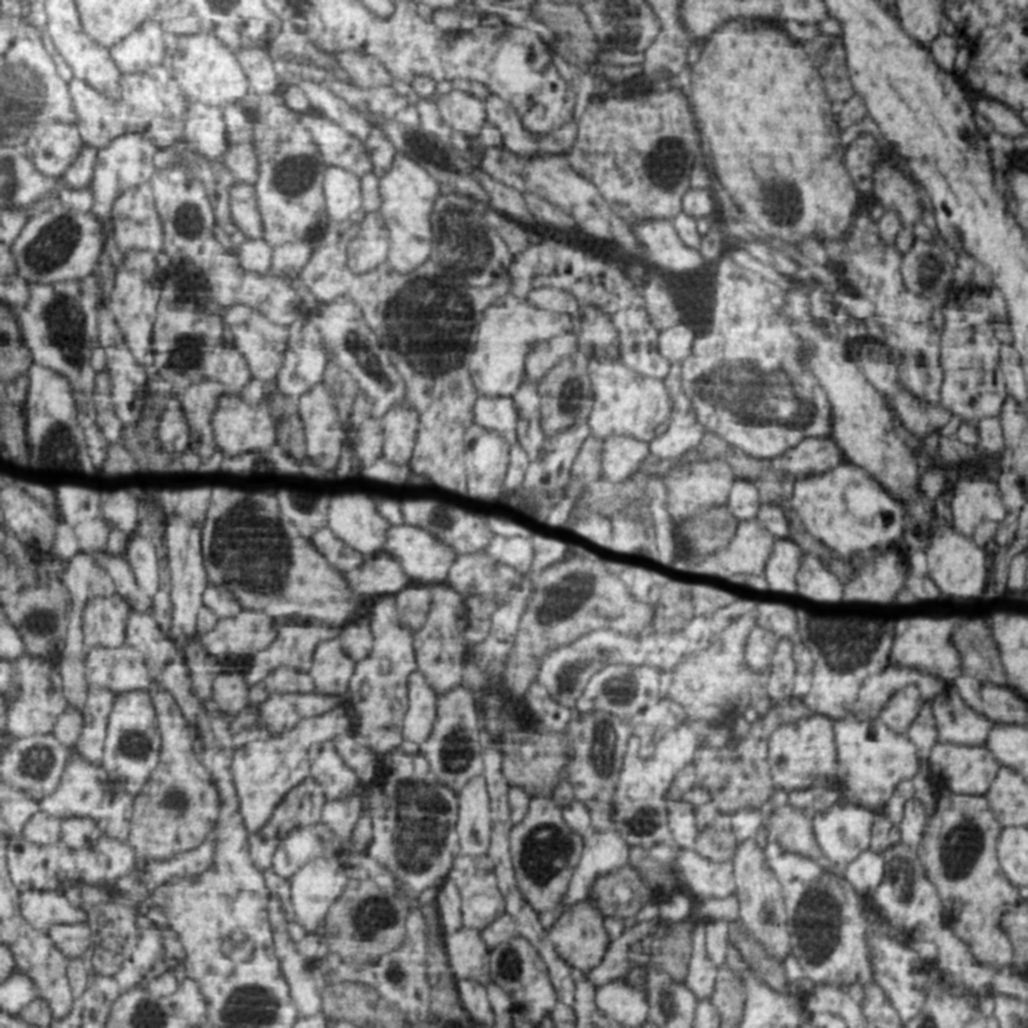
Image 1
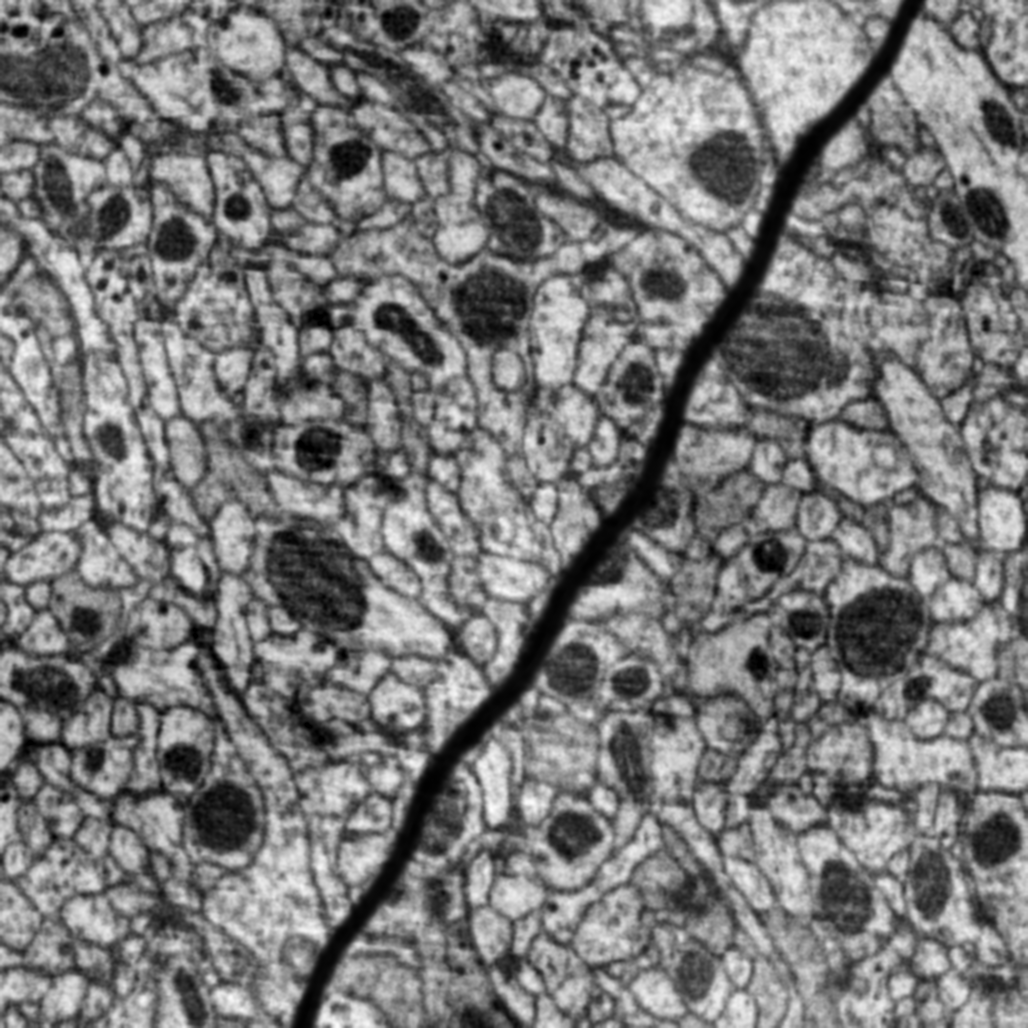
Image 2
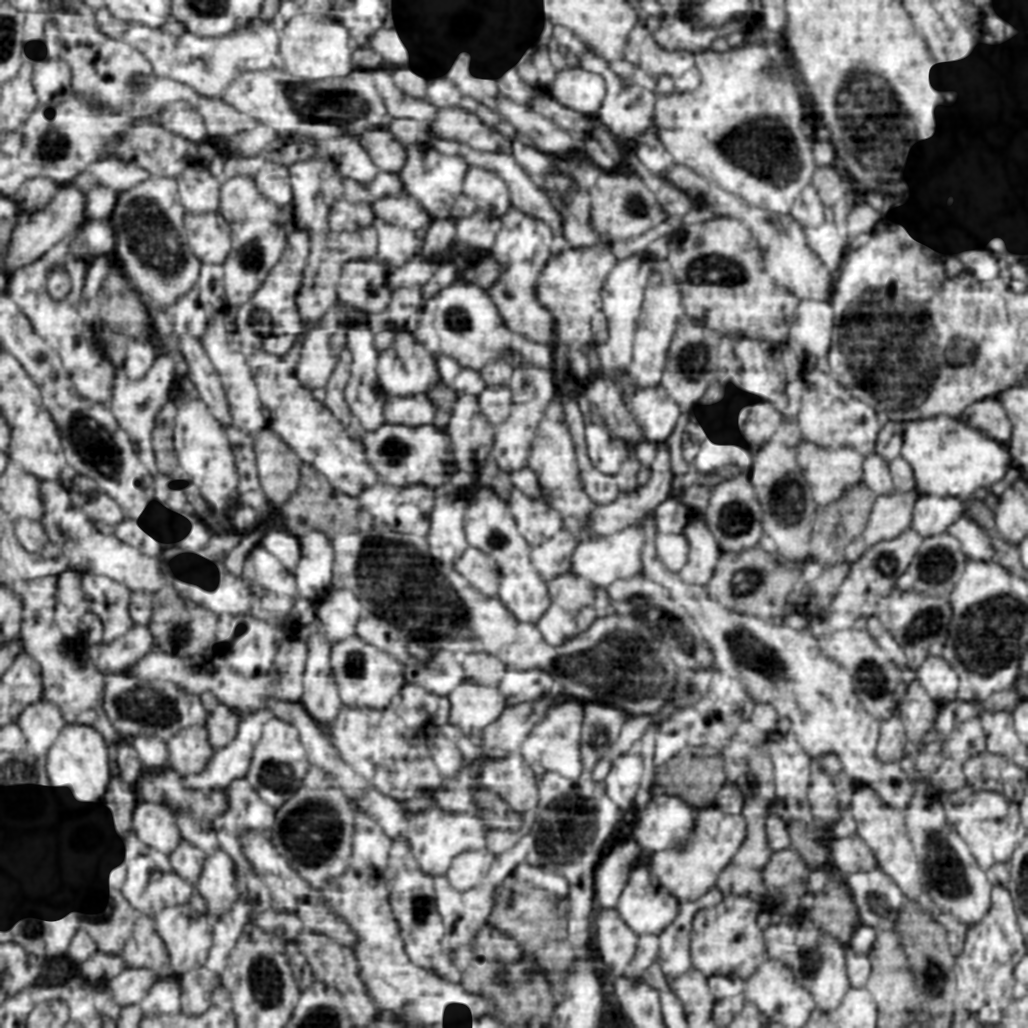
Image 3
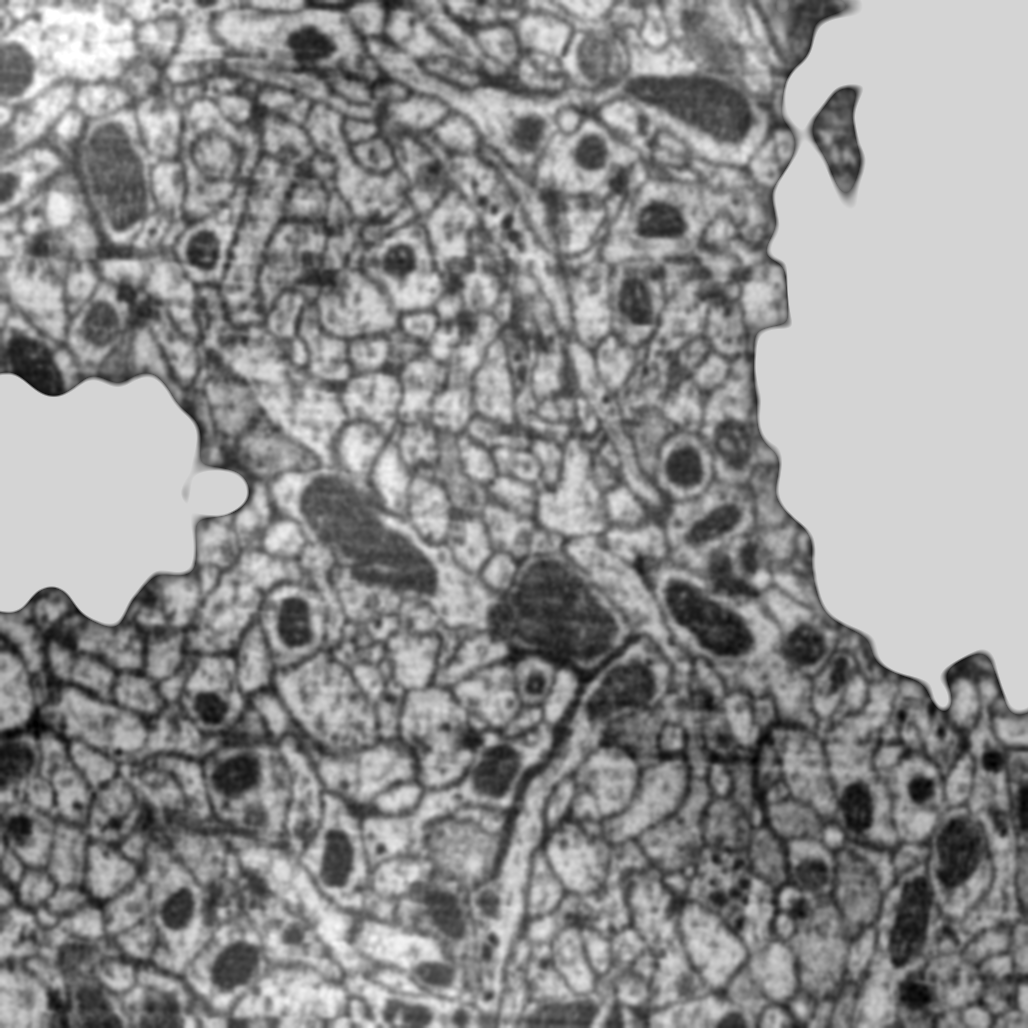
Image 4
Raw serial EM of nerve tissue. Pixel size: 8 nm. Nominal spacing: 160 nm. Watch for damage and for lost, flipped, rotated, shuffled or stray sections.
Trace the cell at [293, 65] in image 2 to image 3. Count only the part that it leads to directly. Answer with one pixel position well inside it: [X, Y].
[398, 105]

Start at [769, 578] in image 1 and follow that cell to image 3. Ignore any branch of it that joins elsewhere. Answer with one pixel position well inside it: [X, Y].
[932, 515]

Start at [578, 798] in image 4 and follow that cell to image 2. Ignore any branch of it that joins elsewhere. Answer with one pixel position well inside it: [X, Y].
[536, 800]

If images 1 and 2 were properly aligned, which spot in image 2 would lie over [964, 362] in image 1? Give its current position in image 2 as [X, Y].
[996, 327]

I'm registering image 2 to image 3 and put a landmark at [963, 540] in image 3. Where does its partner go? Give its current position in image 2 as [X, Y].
[855, 540]

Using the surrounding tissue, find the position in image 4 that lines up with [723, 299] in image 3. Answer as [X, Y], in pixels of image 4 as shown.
[675, 252]

